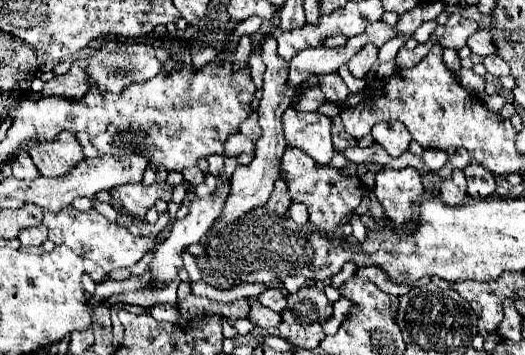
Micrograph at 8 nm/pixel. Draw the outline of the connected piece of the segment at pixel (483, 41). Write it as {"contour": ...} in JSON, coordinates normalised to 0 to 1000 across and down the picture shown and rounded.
{"contour":[[[914,82],[914,87],[907,87],[907,93],[891,110],[891,132],[899,138],[899,149],[918,155],[918,161],[926,161],[926,155],[933,155],[933,149],[945,149],[945,121],[941,121],[941,110],[937,110],[933,82]]]}

